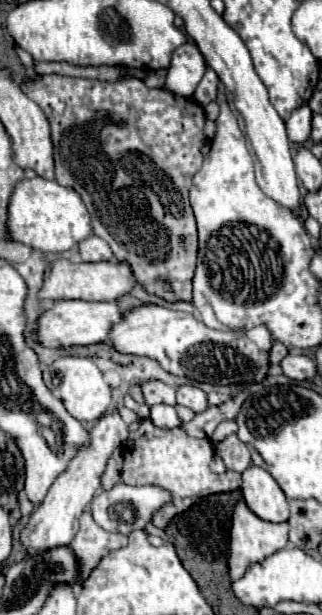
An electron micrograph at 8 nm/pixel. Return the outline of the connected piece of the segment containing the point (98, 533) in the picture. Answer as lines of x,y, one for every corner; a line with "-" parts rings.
86,510
80,516
80,528
78,534
74,536
74,540
70,542
80,566
82,566
82,574
80,578
86,578
90,574
90,570
100,562
102,556
106,556
112,550
118,550
122,546
126,546
128,538
124,534
114,534
108,530
102,530
92,514

